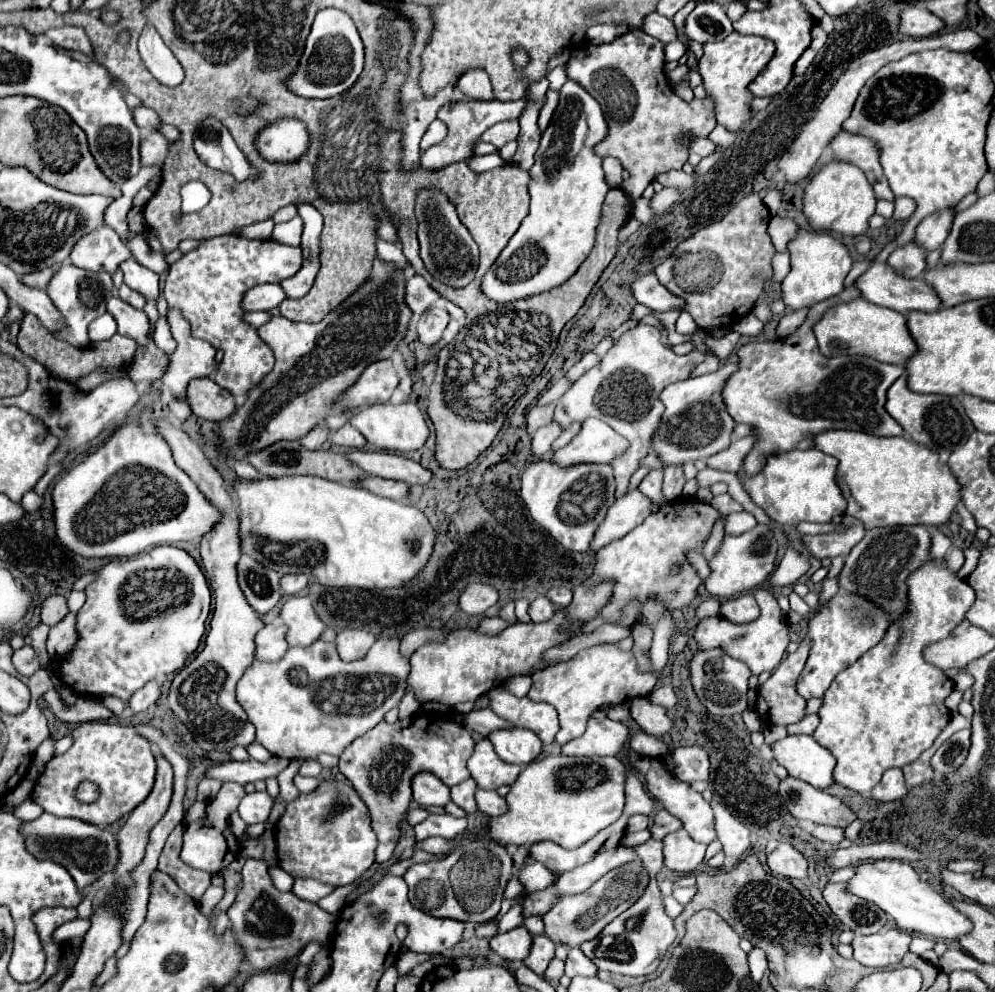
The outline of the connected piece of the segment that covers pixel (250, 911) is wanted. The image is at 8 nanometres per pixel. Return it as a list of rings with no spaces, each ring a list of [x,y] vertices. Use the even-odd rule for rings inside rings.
[[[245,859],[243,881],[243,891],[237,895],[227,915],[231,919],[235,941],[243,951],[243,959],[253,971],[267,971],[273,965],[289,961],[313,939],[317,939],[321,945],[329,943],[335,917],[315,903],[297,899],[293,893],[277,891],[267,875],[267,865],[261,859]]]

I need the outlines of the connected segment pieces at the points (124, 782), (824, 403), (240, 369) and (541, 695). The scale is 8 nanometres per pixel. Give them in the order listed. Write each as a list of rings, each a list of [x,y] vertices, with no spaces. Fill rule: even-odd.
[[[79,723],[73,733],[73,745],[67,753],[53,757],[43,775],[33,787],[33,801],[45,811],[57,817],[75,817],[99,827],[107,827],[119,821],[125,813],[131,813],[151,791],[155,779],[155,757],[151,743],[141,737],[131,725],[117,723]],[[81,781],[93,781],[101,789],[101,797],[93,805],[83,805],[73,799],[75,785]]]
[[[847,287],[841,295],[815,303],[811,307],[811,313],[807,315],[805,323],[791,335],[775,341],[753,341],[737,347],[737,371],[727,377],[723,385],[723,401],[727,405],[727,413],[733,417],[735,423],[747,423],[753,427],[755,435],[755,445],[753,449],[745,455],[743,467],[747,473],[757,473],[761,471],[765,459],[769,455],[781,453],[781,451],[791,451],[791,449],[811,449],[813,447],[813,435],[827,431],[827,429],[853,429],[853,431],[863,431],[871,435],[881,435],[881,437],[891,437],[891,435],[903,435],[903,429],[899,423],[893,421],[893,417],[885,411],[885,393],[891,387],[891,383],[905,373],[903,365],[887,365],[879,363],[869,357],[859,357],[859,355],[847,355],[847,357],[823,357],[817,349],[815,335],[811,331],[811,323],[823,315],[825,307],[835,305],[839,301],[853,301],[857,299],[859,293],[855,287]]]
[[[221,235],[201,241],[195,251],[185,253],[169,267],[163,295],[169,307],[183,311],[197,339],[209,341],[215,349],[223,351],[223,373],[215,375],[215,383],[233,395],[247,395],[247,391],[273,367],[273,351],[257,331],[241,319],[243,309],[239,303],[243,293],[259,283],[281,283],[295,275],[301,269],[301,263],[303,257],[299,247],[287,247],[273,239],[247,241],[233,235]]]
[[[595,645],[583,649],[569,661],[557,663],[547,671],[541,671],[541,675],[533,675],[531,679],[533,687],[527,697],[533,701],[545,701],[559,713],[561,729],[555,735],[559,745],[565,745],[569,739],[583,735],[587,719],[595,709],[607,709],[627,699],[645,697],[657,683],[653,673],[649,675],[647,671],[639,671],[633,651],[623,651],[619,645]]]

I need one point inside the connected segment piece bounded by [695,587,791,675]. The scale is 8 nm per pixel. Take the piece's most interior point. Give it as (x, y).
(760, 645)

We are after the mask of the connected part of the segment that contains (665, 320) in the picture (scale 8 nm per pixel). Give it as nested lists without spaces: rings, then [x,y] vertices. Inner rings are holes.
[[[676,310],[667,312],[653,311],[653,317],[657,317],[657,321],[659,321],[661,325],[665,325],[665,327],[667,327],[668,341],[672,345],[676,345],[676,334],[673,334],[673,329],[680,313],[681,312]]]

